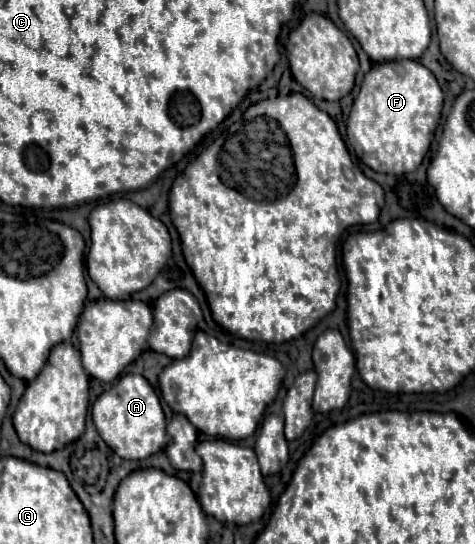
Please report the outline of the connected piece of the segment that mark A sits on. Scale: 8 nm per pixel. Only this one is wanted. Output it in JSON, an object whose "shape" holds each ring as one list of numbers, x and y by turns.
{"shape":[[122,375,112,389,104,391,92,405,92,419,104,443,122,459,146,459,166,447,166,421,160,399,142,375]]}

